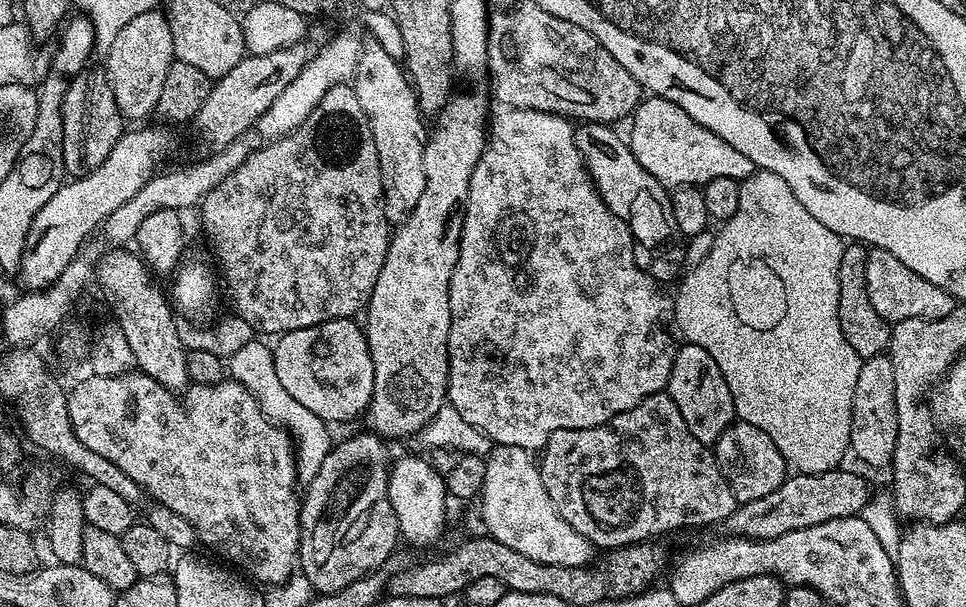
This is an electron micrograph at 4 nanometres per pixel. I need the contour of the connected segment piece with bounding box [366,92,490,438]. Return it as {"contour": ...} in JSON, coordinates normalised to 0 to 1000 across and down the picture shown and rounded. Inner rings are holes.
{"contour":[[[480,152],[477,158],[469,157],[450,193],[449,203],[452,211],[446,213],[445,222],[442,226],[440,241],[440,283],[441,283],[441,313],[437,313],[437,326],[433,326],[433,333],[429,339],[429,346],[424,346],[424,353],[405,384],[402,399],[402,417],[398,427],[395,445],[391,451],[391,465],[387,465],[387,478],[383,484],[379,502],[379,516],[381,514],[381,534],[379,532],[379,552],[381,557],[381,575],[383,577],[383,590],[387,596],[387,649],[385,659],[381,666],[379,680],[380,703],[388,712],[394,722],[403,722],[402,718],[421,718],[427,722],[437,708],[454,679],[454,672],[461,666],[464,656],[464,558],[466,557],[466,458],[470,451],[470,438],[474,432],[474,412],[476,410],[476,387],[478,386],[478,372],[480,371],[480,334],[484,325],[487,313],[487,287],[491,287],[491,273],[495,273],[495,260],[499,260],[501,241],[503,236],[503,199],[506,196],[507,183],[501,173],[501,165],[493,152]]]}

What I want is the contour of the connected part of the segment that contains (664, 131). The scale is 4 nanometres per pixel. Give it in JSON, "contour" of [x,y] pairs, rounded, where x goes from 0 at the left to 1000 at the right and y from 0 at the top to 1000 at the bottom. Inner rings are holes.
{"contour":[[[672,157],[664,163],[658,183],[652,193],[654,213],[648,217],[650,239],[654,242],[656,260],[665,267],[677,293],[688,310],[714,310],[717,306],[728,306],[739,300],[739,293],[760,293],[767,298],[773,293],[781,273],[772,254],[767,254],[756,241],[743,221],[731,214],[706,175],[694,168],[684,158]]]}

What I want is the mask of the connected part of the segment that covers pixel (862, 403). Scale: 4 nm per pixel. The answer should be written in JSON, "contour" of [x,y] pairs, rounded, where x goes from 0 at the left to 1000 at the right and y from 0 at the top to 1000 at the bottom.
{"contour":[[[918,585],[902,586],[888,610],[888,631],[884,634],[882,700],[880,702],[880,745],[903,771],[918,773],[925,755],[925,728],[930,728],[930,675],[925,662],[925,603]]]}

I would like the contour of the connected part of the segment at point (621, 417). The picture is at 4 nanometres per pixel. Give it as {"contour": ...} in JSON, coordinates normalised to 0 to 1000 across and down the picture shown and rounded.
{"contour":[[[690,644],[673,649],[673,656],[660,662],[660,669],[631,689],[625,699],[614,705],[583,705],[569,715],[569,722],[561,740],[561,750],[563,753],[558,753],[557,763],[561,794],[565,801],[565,814],[569,814],[569,827],[573,827],[578,847],[582,847],[582,853],[586,853],[586,860],[590,860],[590,867],[594,867],[594,873],[598,873],[598,880],[602,880],[602,886],[610,890],[618,904],[633,906],[647,903],[650,896],[671,893],[676,886],[683,886],[679,883],[685,881],[686,876],[698,875],[699,870],[725,870],[728,863],[745,867],[748,865],[752,853],[756,853],[756,847],[762,839],[762,822],[752,787],[747,787],[747,774],[741,759],[740,743],[734,733],[723,728],[723,722],[718,722],[718,715],[714,715],[714,702],[710,702],[706,680],[702,675],[702,669],[698,669]]]}

